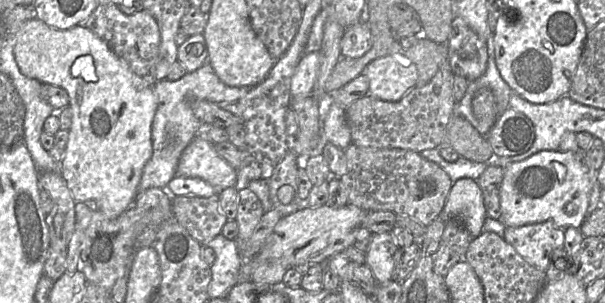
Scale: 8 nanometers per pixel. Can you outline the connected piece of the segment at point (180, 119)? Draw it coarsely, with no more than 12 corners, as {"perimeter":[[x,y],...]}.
{"perimeter":[[207,61],[154,84],[152,155],[138,193],[167,188],[172,163],[202,122],[189,98],[238,102]]}

